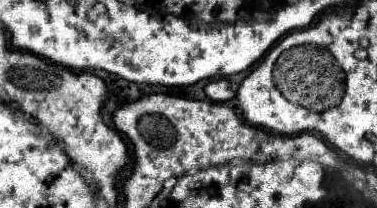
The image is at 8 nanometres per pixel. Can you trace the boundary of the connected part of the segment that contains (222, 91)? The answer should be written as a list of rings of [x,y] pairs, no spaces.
[[[222,77],[222,79],[214,79],[214,81],[210,81],[210,83],[204,87],[204,91],[206,91],[206,95],[208,95],[212,101],[224,103],[224,101],[228,101],[228,99],[232,99],[232,97],[236,95],[238,85]]]

